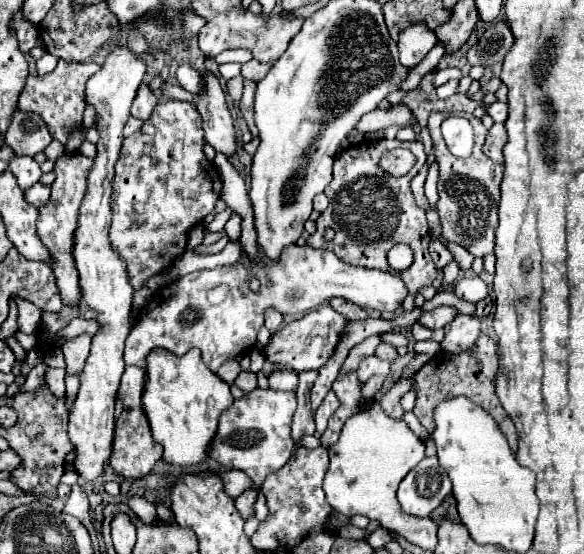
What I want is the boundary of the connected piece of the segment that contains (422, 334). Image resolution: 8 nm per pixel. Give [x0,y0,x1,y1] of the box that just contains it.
[412,324,444,342]

